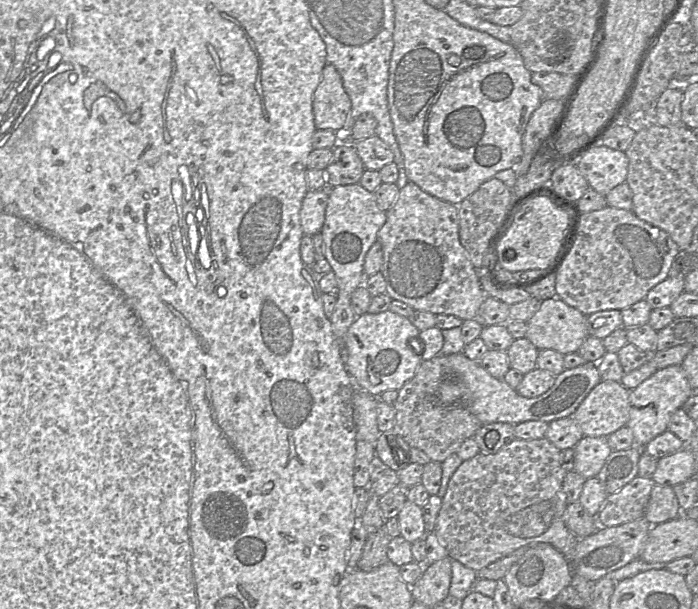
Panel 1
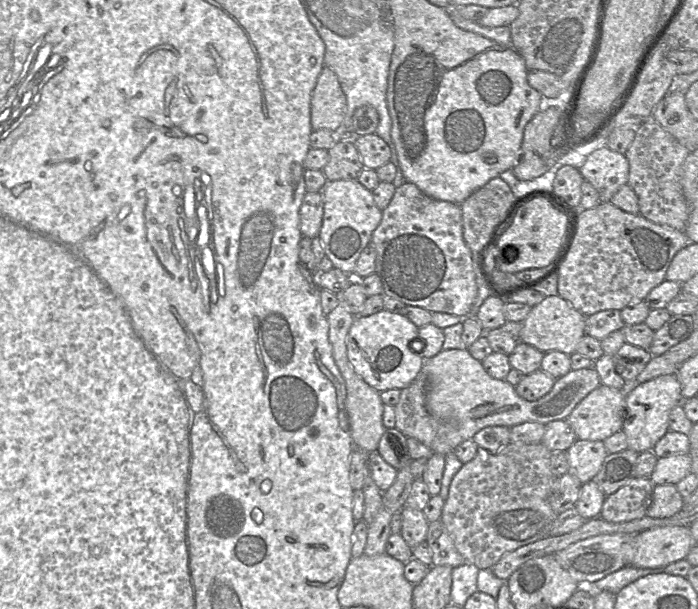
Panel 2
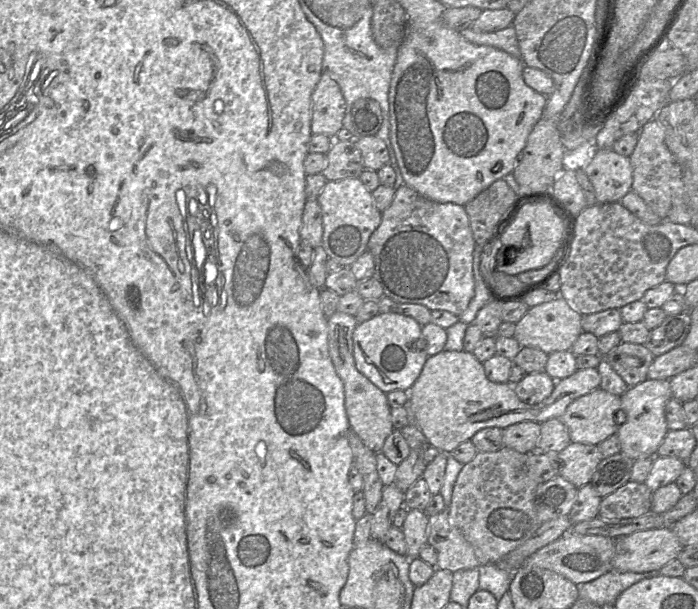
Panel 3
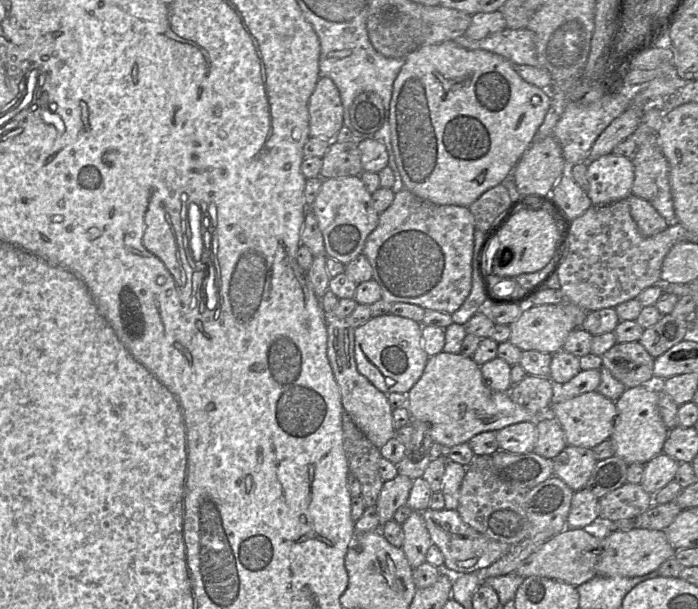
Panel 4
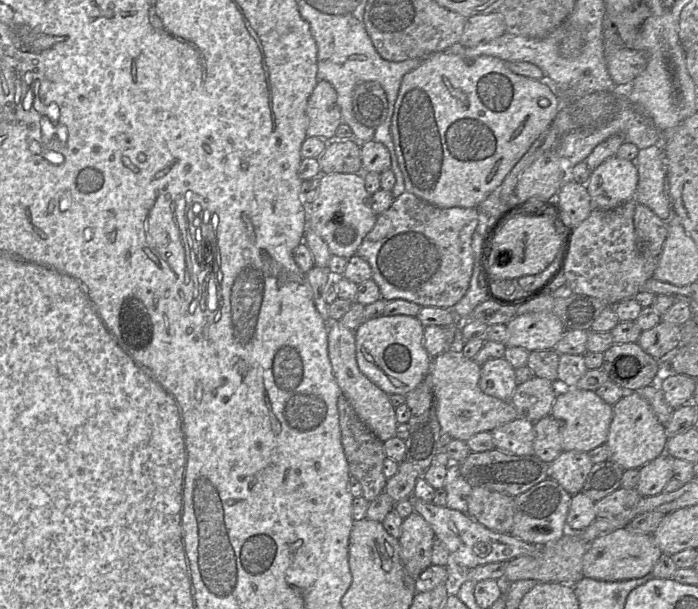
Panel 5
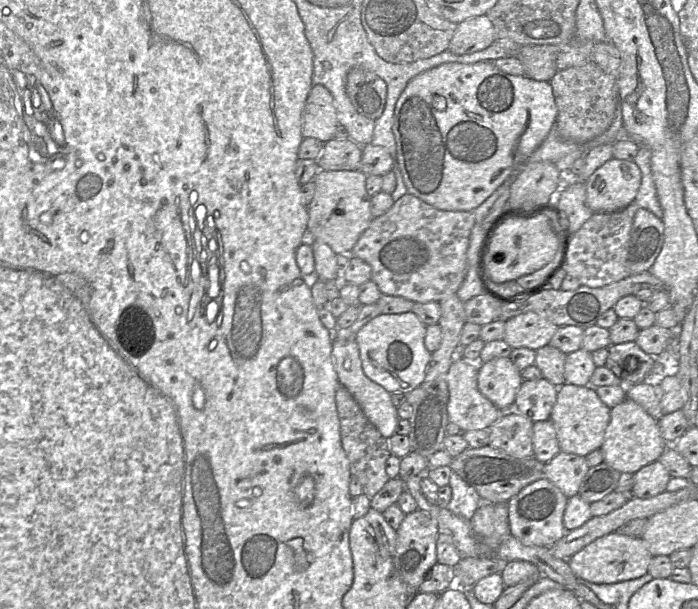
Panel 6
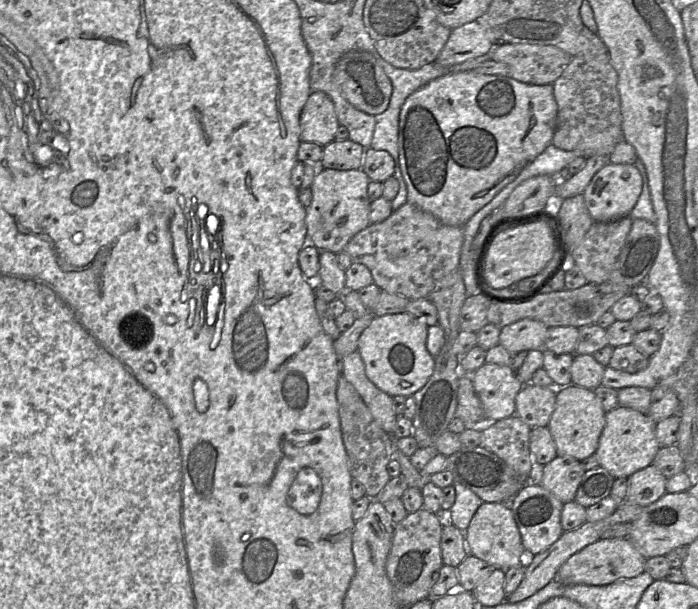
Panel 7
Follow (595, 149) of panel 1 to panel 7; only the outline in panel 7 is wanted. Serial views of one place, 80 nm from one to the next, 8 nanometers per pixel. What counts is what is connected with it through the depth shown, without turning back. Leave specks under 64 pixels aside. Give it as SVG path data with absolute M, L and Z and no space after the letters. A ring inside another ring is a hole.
M609 163L593 176L583 192L583 197L594 222L609 222L628 216L641 192L642 176L634 164Z

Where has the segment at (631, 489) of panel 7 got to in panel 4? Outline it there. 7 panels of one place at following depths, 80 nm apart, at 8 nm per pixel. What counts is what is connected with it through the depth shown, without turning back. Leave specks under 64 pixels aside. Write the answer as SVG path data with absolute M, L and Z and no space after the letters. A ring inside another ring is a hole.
M660 453L644 465L640 485L647 493L654 495L658 490L674 480L678 467L678 461L664 453Z

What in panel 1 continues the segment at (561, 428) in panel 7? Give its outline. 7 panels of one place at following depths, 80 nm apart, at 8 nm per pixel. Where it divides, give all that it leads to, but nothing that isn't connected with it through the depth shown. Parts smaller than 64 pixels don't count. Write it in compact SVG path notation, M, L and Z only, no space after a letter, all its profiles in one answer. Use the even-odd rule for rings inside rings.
M602 380L568 417L577 421L584 436L608 437L628 424L630 390L621 382Z

